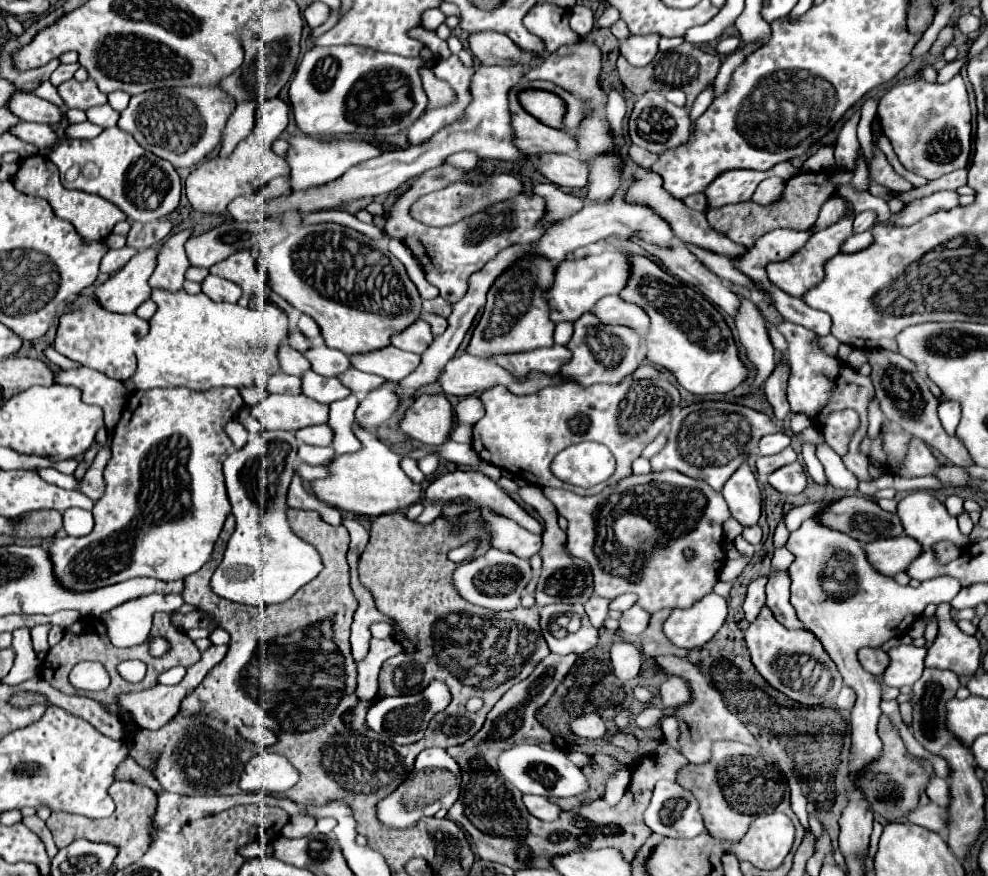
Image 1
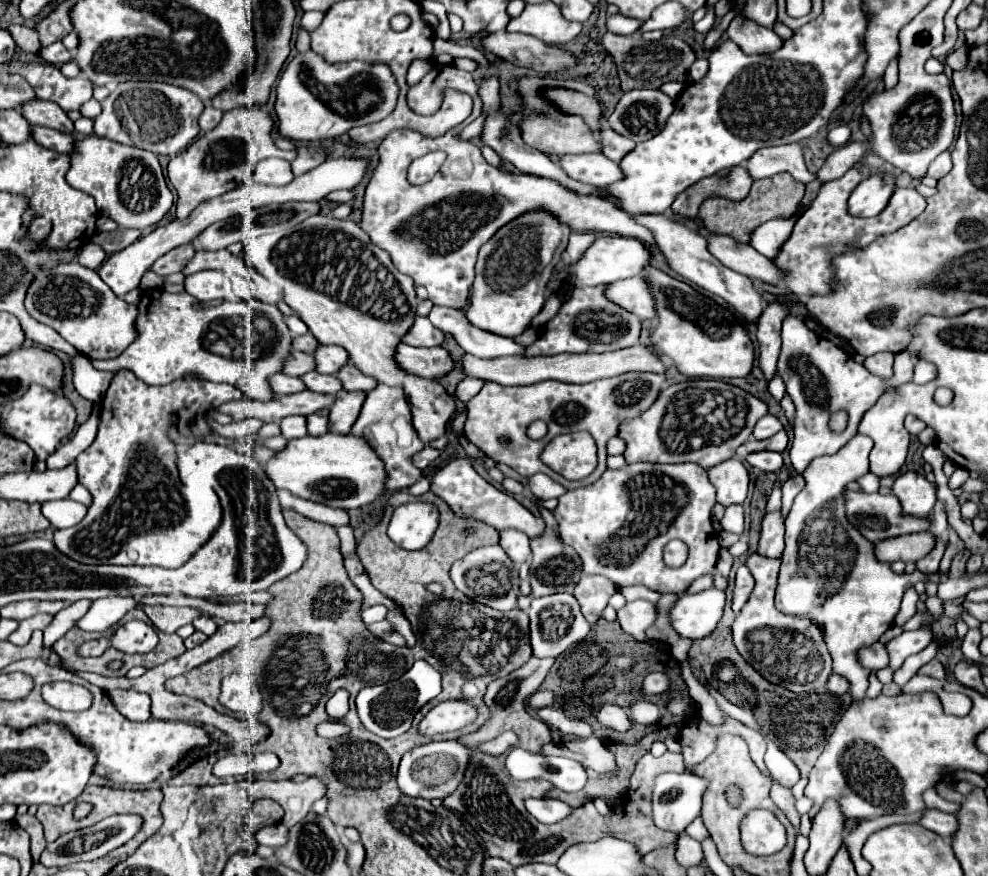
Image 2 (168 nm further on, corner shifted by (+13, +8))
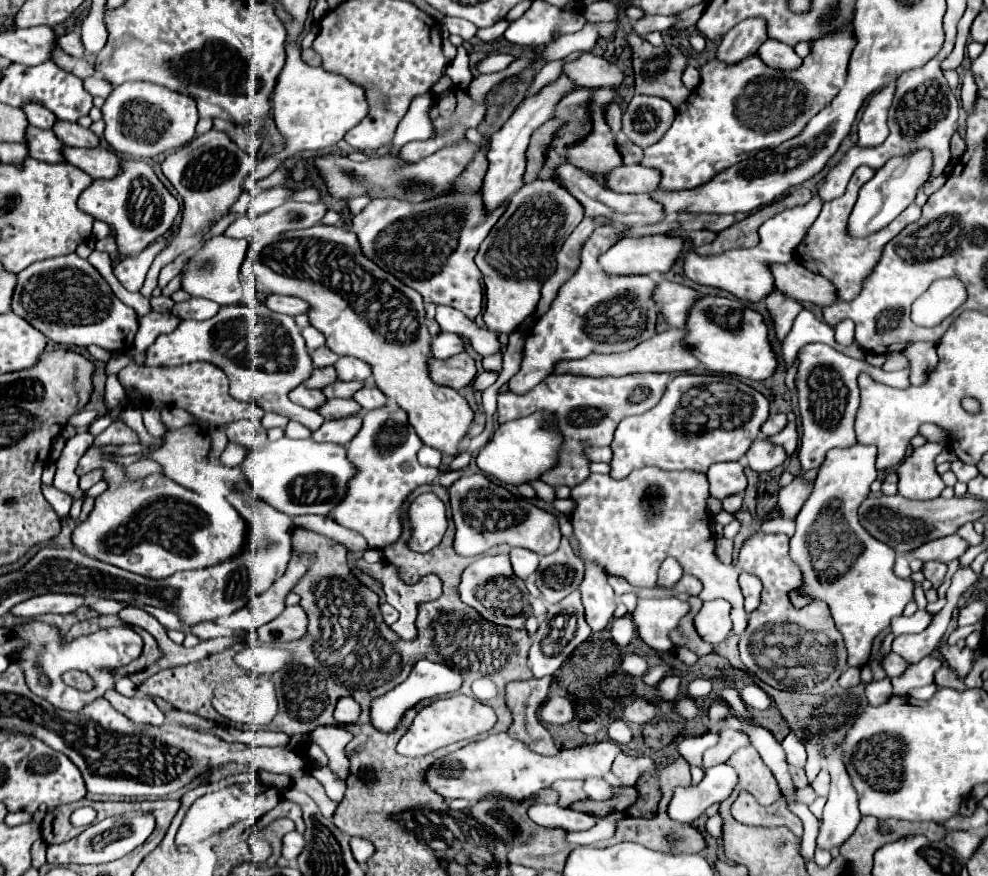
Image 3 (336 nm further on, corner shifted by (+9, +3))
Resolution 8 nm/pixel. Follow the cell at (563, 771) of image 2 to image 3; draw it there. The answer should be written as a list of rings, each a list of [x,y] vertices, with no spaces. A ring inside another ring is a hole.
[[[586,778],[584,792],[592,800],[608,800],[612,796],[612,786],[606,784],[602,778]]]

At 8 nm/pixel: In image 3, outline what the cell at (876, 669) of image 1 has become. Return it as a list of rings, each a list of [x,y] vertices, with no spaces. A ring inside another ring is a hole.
[[[888,652],[886,656],[882,656],[882,660],[880,660],[880,666],[884,668],[884,672],[886,672],[890,678],[894,678],[896,674],[902,674],[902,670],[906,670],[908,662],[906,662],[904,658],[900,658],[898,654],[894,654],[894,652]]]

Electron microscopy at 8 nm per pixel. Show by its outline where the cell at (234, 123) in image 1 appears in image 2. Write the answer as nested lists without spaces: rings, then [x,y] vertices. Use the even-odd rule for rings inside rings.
[[[206,105],[206,109],[198,117],[198,123],[200,123],[202,131],[210,131],[210,129],[214,129],[218,125],[220,119],[222,119],[222,113],[218,109],[214,109],[212,105]]]

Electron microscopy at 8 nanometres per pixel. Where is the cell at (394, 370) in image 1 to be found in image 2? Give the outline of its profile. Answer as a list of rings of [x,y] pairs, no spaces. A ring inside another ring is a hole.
[[[400,343],[396,349],[396,361],[408,373],[426,379],[442,379],[454,369],[454,359],[450,351],[446,351],[444,347],[420,349],[420,347],[410,347],[406,343]]]

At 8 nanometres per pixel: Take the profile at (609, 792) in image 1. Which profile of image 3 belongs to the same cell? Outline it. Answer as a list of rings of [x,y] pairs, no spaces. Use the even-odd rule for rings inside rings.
[[[610,812],[608,816],[602,816],[596,820],[596,826],[586,830],[586,832],[568,832],[568,842],[576,844],[576,846],[586,846],[586,844],[592,844],[592,842],[598,842],[598,840],[608,840],[614,836],[614,830],[616,830],[616,824],[618,820],[622,820],[626,814],[624,812]]]

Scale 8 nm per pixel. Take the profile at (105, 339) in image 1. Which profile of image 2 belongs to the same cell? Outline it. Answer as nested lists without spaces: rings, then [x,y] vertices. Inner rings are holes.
[[[76,259],[62,261],[62,265],[54,269],[38,269],[34,283],[30,283],[26,291],[24,307],[30,317],[56,329],[78,353],[92,359],[114,359],[138,337],[138,305],[130,305],[116,297],[94,269],[80,265]]]

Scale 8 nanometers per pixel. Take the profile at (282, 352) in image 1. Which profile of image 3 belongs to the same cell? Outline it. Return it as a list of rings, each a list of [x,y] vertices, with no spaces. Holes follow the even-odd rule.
[[[332,366],[314,368],[310,378],[304,382],[304,386],[306,388],[322,388],[322,386],[328,386],[328,382],[334,382],[334,380],[336,380],[336,374],[334,374]]]

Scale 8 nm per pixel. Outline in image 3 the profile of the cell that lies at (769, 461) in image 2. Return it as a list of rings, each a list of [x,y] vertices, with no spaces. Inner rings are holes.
[[[756,440],[746,452],[746,460],[754,472],[770,472],[776,466],[784,464],[786,452],[780,446],[774,446],[766,440]]]

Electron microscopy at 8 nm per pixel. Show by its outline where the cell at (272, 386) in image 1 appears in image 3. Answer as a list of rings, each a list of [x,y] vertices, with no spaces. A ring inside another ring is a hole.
[[[306,386],[294,388],[294,390],[288,394],[288,398],[290,398],[294,404],[300,404],[300,406],[312,408],[312,410],[316,410],[316,408],[326,400],[326,396],[324,396],[320,390],[310,390],[310,388],[306,388]]]

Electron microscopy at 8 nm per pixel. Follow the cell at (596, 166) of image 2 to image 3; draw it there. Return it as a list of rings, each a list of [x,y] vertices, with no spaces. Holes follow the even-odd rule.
[[[618,166],[602,176],[606,188],[614,192],[654,192],[658,172],[644,166]]]

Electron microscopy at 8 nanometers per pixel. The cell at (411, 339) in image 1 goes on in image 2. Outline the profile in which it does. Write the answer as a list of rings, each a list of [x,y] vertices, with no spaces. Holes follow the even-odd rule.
[[[416,317],[412,329],[404,337],[404,343],[412,347],[440,347],[444,341],[444,333],[436,329],[426,317]]]

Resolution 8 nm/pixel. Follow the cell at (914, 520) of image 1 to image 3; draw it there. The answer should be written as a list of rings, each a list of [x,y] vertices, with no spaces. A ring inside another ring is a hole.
[[[926,442],[920,448],[914,448],[914,452],[900,464],[898,468],[898,492],[904,498],[914,500],[928,500],[938,498],[946,484],[936,472],[934,458],[944,450],[942,444]]]

